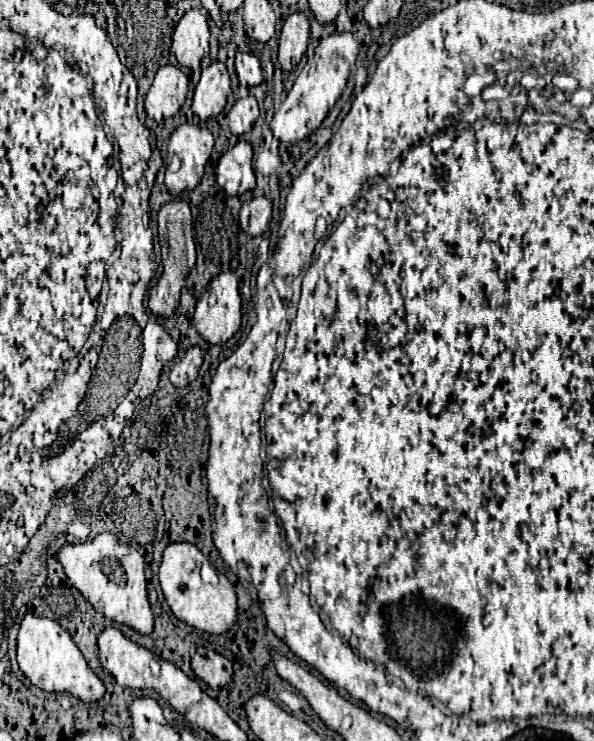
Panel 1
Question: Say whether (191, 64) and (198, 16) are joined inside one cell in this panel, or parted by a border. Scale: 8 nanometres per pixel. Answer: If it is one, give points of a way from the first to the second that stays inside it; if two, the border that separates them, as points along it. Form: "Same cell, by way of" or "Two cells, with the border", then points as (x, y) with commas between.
Same cell, by way of (194, 39)

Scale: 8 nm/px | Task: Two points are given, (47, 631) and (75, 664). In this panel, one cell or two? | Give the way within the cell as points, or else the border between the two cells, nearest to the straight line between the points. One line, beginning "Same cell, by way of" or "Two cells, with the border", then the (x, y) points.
Same cell, by way of (57, 650)

